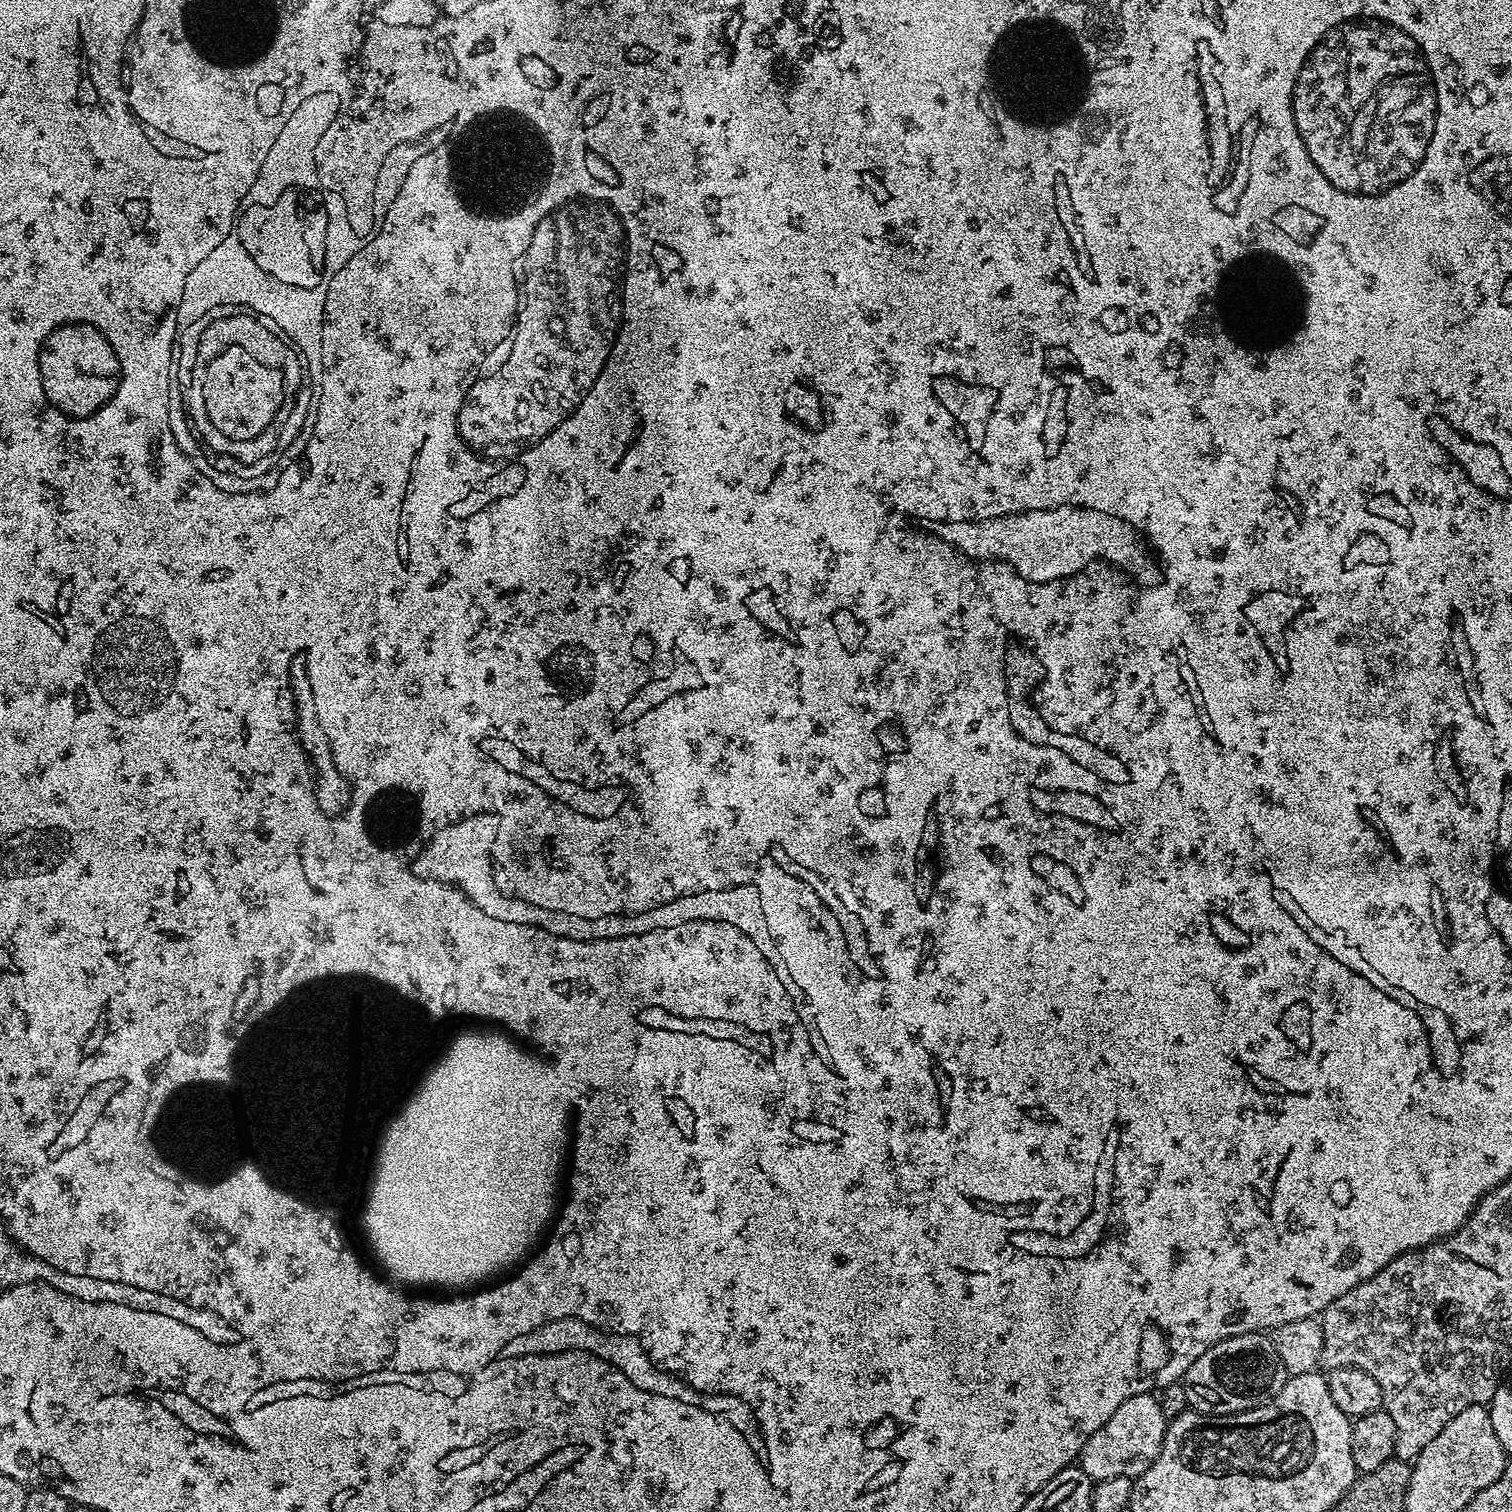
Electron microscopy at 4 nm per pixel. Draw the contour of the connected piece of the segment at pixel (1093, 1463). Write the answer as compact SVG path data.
M1152 1392L1126 1398L1126 1402L1114 1410L1110 1422L1106 1422L1102 1430L1094 1430L1086 1446L1082 1446L1078 1467L1094 1482L1123 1476L1141 1476L1154 1462L1154 1458L1158 1458L1168 1429L1169 1419L1163 1416L1160 1403Z

